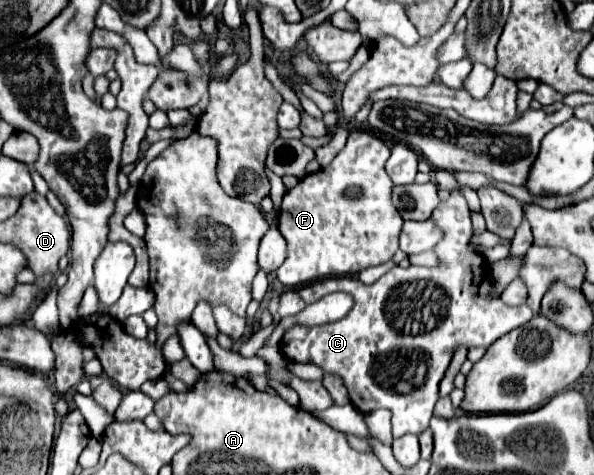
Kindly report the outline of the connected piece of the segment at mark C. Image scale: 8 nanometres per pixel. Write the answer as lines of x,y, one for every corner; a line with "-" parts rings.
454,189
450,197
434,209
432,221
444,235
434,247
434,253
438,255
436,267
408,267
404,271
388,271
372,285
360,283
355,276
328,277
320,283
310,283
298,291
306,303
314,303
334,291
344,291
354,297
352,311
334,323
314,327
292,325
292,329
288,329
282,337
282,353
290,361
314,363
324,373
340,375
350,393
350,401
358,411
370,413
380,407
390,409
394,439
406,433
420,435
428,427
434,405
438,401
438,383
442,381
458,347
490,347
498,337
532,319
532,311
528,307
526,311
516,311
504,305
498,297
490,297
494,283
486,259
470,249
474,229
468,203
460,189

